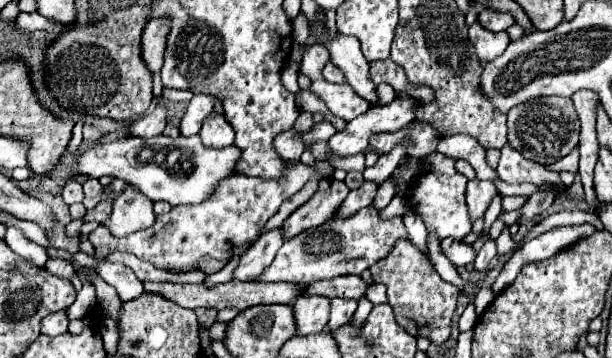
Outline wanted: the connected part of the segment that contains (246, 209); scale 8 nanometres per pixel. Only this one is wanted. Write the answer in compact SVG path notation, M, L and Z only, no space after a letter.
M316 161L314 167L302 163L286 163L288 177L284 181L260 181L258 177L240 177L238 173L226 177L216 185L210 197L198 205L176 205L166 215L158 215L156 223L146 229L132 233L124 239L116 239L100 225L96 231L88 235L90 243L96 247L96 259L104 261L104 255L110 251L130 251L136 257L154 263L158 269L176 269L176 271L192 271L194 265L202 257L214 259L230 259L232 247L240 243L248 243L256 239L256 233L264 227L264 223L278 213L280 205L298 193L312 173L320 173L330 177L334 167L328 161Z

